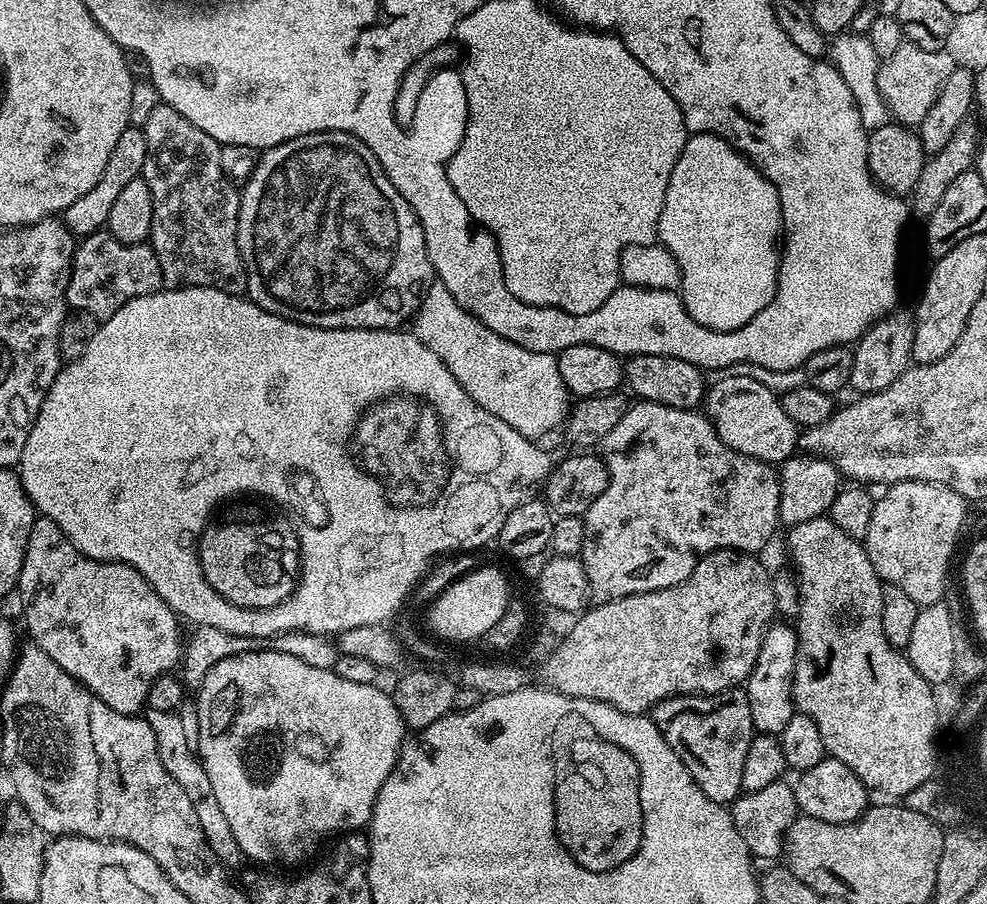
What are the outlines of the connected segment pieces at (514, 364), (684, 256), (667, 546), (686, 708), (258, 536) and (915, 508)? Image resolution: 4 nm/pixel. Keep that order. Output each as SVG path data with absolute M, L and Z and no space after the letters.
M439 282L432 283L414 317L414 335L438 354L454 378L478 406L494 414L506 426L529 438L540 438L565 423L570 393L562 382L558 359L551 352L531 352L499 336L477 316L458 304Z
M698 132L689 135L688 141L684 143L682 154L678 158L678 162L674 162L674 174L670 174L670 186L666 186L666 202L662 202L662 214L658 218L658 226L656 227L658 233L659 243L665 248L668 248L673 258L677 260L677 265L680 268L680 280L678 285L678 295L684 301L684 308L698 321L702 326L713 328L719 332L729 332L735 328L740 328L746 322L750 322L757 314L766 307L773 298L776 297L776 283L780 280L780 258L782 255L782 221L780 219L780 195L774 185L768 181L767 176L748 159L742 152L736 151L735 147L729 141L725 140L723 136L711 136L709 132Z
M640 400L636 402L636 405L625 407L622 418L618 422L618 426L614 426L614 430L610 430L610 434L602 441L602 448L606 451L612 452L609 456L606 456L606 463L608 465L608 485L606 490L602 490L602 494L595 500L590 507L588 507L586 515L583 517L584 522L584 551L582 553L582 563L584 565L584 573L588 579L588 591L591 599L596 604L605 604L607 600L617 600L623 596L633 596L634 594L642 594L643 592L653 592L654 590L662 590L663 588L669 588L670 586L678 586L682 582L686 582L690 578L690 574L694 570L694 566L698 566L701 556L708 556L711 552L719 552L722 548L731 548L738 552L747 552L749 554L760 554L760 551L768 544L768 539L772 536L772 531L778 528L778 521L780 519L780 482L778 479L778 472L771 463L764 463L763 460L756 459L752 456L747 456L744 453L740 453L738 450L732 449L726 444L717 434L714 425L708 419L708 417L699 412L692 412L696 410L689 410L687 407L671 408L665 404L655 404L649 400Z
M732 690L714 696L667 696L650 709L650 719L662 735L673 741L680 740L679 747L692 755L692 779L699 784L706 798L728 806L741 795L746 750L750 750L754 735L750 706L743 691Z
M236 520L233 524L209 527L198 545L206 582L210 582L222 598L246 608L273 608L281 604L296 591L301 565L293 533L284 528L263 524L260 520L249 524Z
M902 480L891 485L885 492L888 493L876 500L874 514L870 514L870 530L866 530L862 541L870 562L881 581L906 590L906 594L914 598L917 606L939 604L945 599L944 587L950 576L950 569L947 567L949 548L952 548L952 541L961 537L965 531L960 525L960 516L966 501L954 490L925 480Z

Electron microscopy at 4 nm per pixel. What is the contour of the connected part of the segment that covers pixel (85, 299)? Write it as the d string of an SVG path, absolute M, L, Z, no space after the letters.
M101 230L83 237L76 245L68 283L68 306L77 312L89 312L103 322L126 306L126 302L161 291L163 284L164 275L152 247L147 243L122 244Z

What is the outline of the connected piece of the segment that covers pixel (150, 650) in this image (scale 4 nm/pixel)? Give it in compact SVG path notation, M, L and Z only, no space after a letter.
M37 518L32 523L30 530L30 538L26 542L26 554L22 562L22 570L20 571L20 579L18 581L18 599L24 607L22 619L28 627L31 643L37 644L46 654L50 654L50 658L54 658L54 662L58 662L58 666L62 666L62 670L66 670L66 674L70 674L82 686L86 686L95 696L102 698L102 702L106 702L106 706L110 706L114 710L118 710L127 716L135 716L147 705L148 692L152 688L160 676L169 675L173 671L172 667L182 660L182 642L180 646L180 624L172 607L156 593L154 586L150 586L150 582L146 582L144 575L138 570L134 570L129 564L113 564L111 560L92 560L86 554L82 554L75 548L66 538L66 534L62 534L62 530L52 520Z

